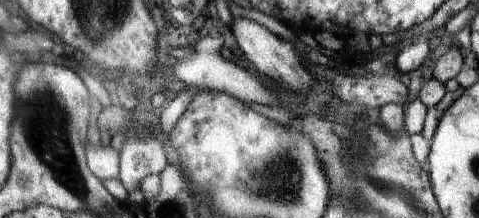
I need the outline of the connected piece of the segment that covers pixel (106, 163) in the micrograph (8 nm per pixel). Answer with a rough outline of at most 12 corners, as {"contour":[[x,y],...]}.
{"contour":[[87,137],[91,170],[100,179],[121,178],[122,154]]}

